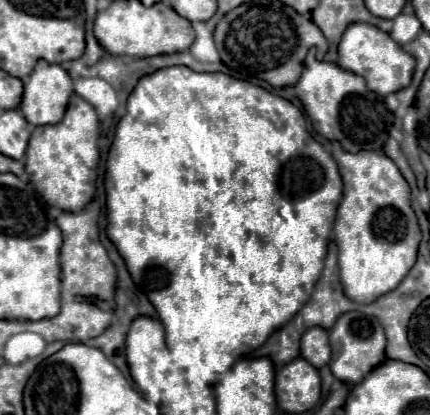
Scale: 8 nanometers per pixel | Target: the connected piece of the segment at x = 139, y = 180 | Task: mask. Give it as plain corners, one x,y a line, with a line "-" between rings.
165,67
141,77
135,85
133,93
127,99
127,113
117,123
105,167
107,237
123,257
135,285
157,309
159,321
165,327
169,351
189,361
183,365
187,365
195,373
195,379
199,383
215,385
237,359
259,349
271,333
285,327
293,319
293,315
309,301
313,287
323,271
327,241
333,231
335,211
343,191
335,159
309,135
303,113
287,99
273,95
267,89
257,87
249,81
233,79
225,73
197,73
189,67

